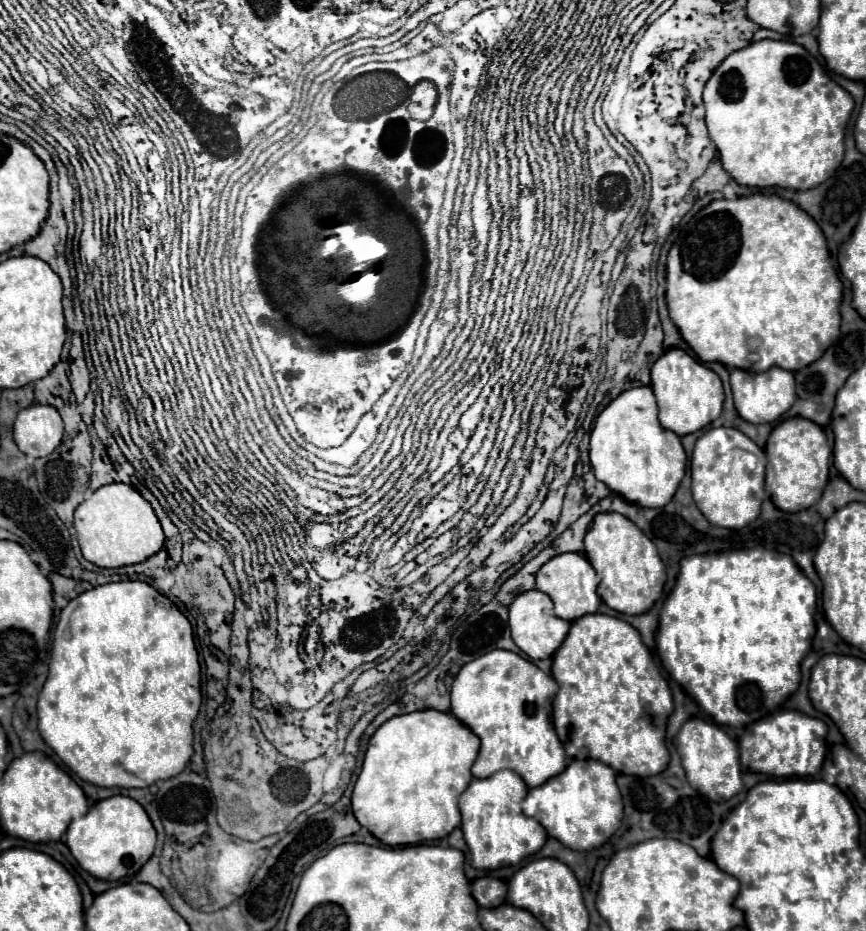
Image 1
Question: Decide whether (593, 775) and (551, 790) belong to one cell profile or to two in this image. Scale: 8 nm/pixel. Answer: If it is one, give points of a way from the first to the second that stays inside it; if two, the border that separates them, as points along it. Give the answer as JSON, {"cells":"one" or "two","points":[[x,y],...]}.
{"cells":"one","points":[[575,782],[558,798]]}

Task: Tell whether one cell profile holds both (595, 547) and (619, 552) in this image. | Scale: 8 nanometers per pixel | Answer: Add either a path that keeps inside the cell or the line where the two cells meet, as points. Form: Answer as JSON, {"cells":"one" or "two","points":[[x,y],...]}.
{"cells":"one","points":[[600,555]]}

